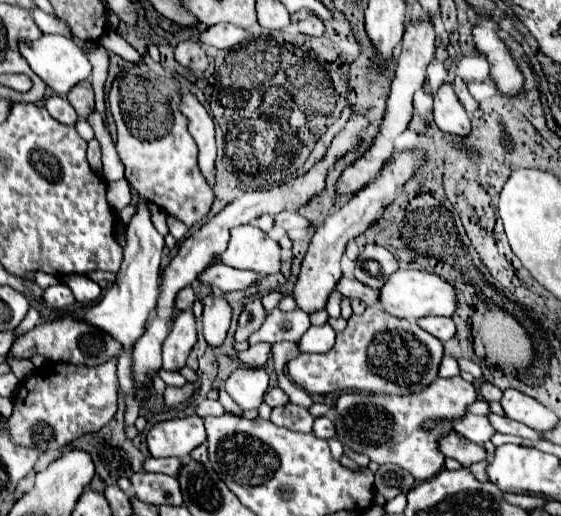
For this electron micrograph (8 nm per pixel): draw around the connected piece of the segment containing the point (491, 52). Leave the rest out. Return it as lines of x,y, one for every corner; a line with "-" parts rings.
477,16
473,38
477,50
485,54
485,58
491,64
491,78
495,80
497,88
509,96
517,96
519,92
523,92
523,74
511,58
509,48
495,36
497,30
499,28
491,18

